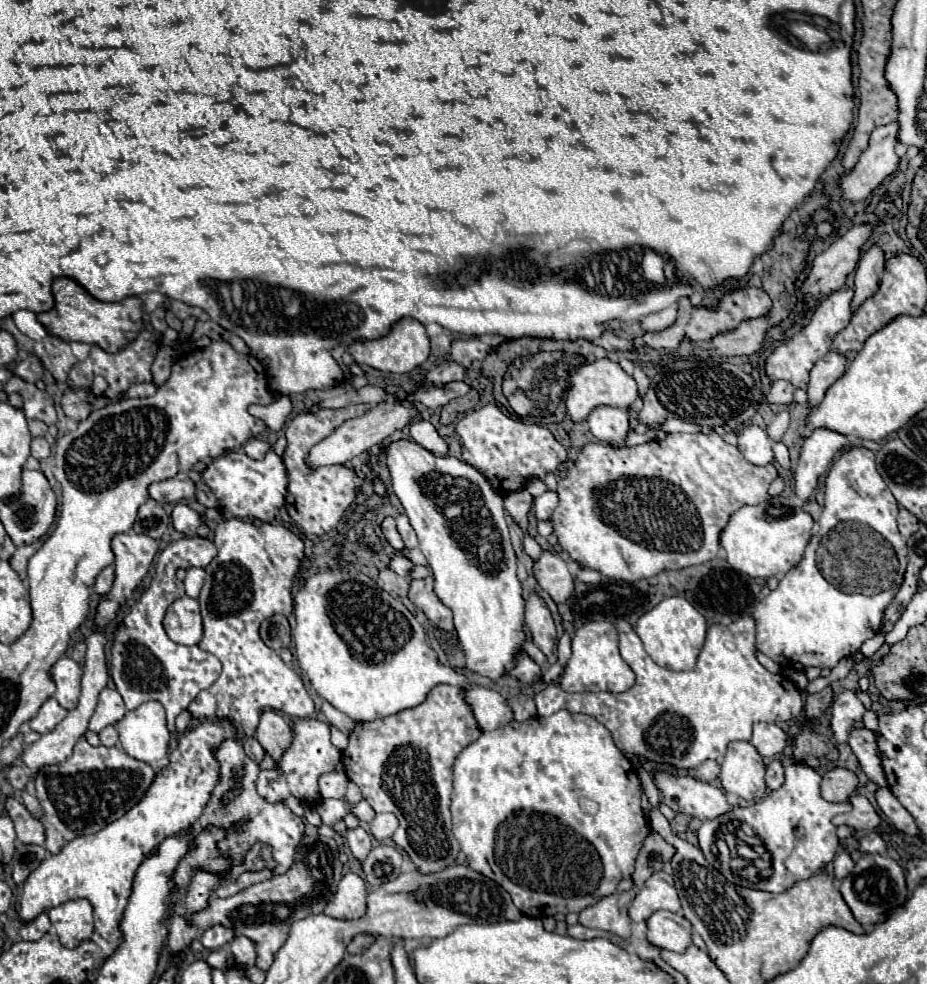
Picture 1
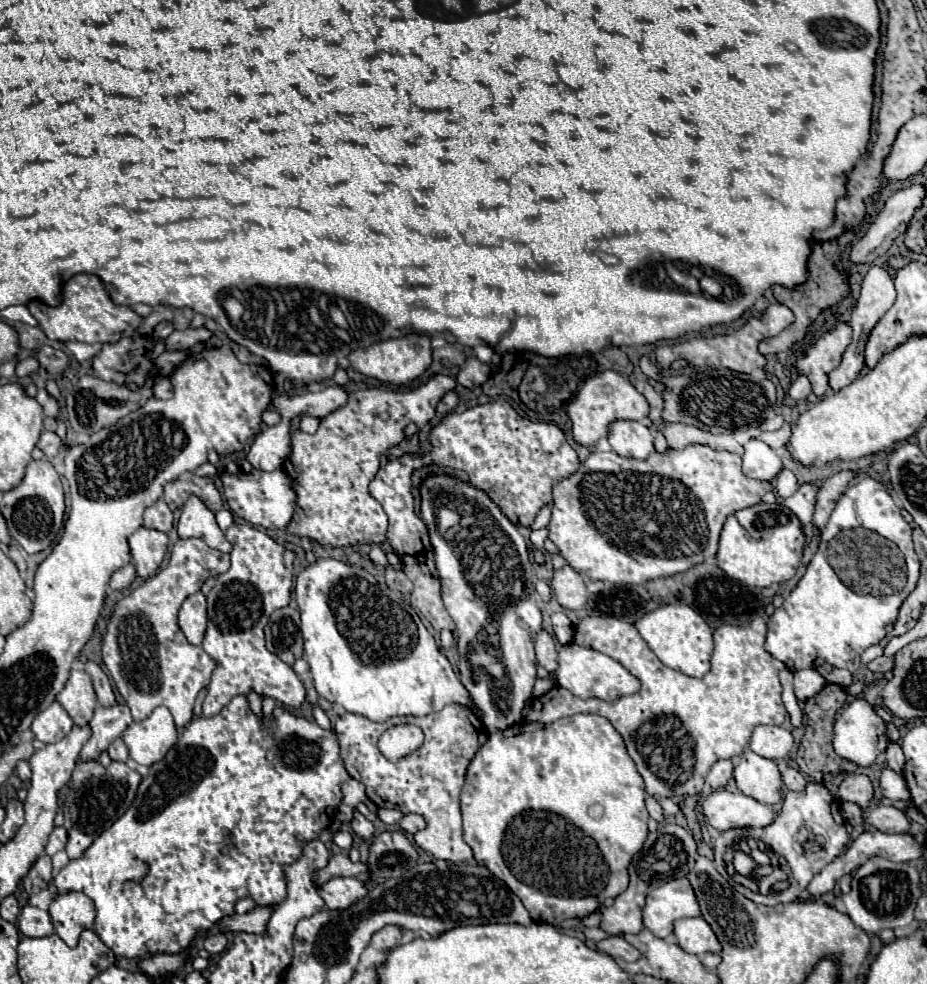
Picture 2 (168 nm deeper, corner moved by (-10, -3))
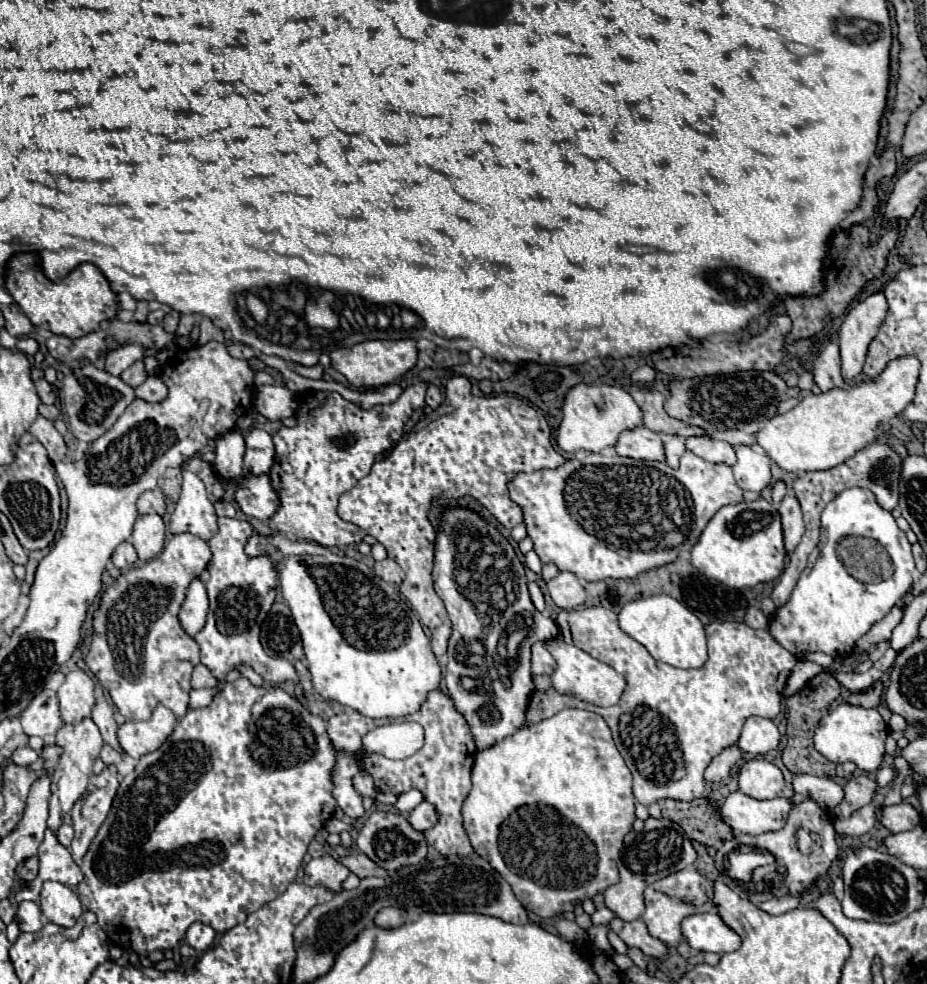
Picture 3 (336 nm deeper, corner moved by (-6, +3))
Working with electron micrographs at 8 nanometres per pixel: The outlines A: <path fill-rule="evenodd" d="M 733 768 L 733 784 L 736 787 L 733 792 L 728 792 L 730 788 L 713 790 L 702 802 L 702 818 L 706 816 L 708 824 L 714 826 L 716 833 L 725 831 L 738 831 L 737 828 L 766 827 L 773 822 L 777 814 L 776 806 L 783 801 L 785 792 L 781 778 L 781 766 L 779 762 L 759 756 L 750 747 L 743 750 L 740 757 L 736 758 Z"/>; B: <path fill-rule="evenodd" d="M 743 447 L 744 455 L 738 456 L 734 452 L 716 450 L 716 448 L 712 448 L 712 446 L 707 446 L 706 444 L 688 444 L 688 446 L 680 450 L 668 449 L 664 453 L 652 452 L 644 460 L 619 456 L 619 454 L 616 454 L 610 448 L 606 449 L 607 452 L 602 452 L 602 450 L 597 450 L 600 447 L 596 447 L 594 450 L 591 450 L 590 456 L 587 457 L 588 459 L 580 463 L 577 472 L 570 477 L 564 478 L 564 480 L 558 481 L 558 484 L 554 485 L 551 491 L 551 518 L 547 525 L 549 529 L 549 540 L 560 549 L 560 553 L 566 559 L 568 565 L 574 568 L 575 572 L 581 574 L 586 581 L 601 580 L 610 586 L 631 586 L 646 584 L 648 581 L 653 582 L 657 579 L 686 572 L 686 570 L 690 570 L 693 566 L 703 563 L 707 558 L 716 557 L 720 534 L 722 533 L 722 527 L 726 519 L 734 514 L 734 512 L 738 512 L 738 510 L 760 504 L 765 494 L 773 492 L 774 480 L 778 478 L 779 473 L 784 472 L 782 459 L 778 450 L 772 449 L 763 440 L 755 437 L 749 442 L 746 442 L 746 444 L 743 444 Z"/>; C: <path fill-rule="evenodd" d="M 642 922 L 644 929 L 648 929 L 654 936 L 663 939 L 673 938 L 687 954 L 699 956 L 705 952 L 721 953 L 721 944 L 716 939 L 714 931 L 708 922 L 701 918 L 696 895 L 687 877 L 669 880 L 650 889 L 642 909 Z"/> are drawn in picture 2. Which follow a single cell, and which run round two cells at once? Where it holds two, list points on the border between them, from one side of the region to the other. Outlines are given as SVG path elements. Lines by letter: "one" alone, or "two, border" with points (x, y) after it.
A: two, border (735, 790), (739, 790), (775, 808)
B: two, border (741, 456), (741, 469), (749, 477), (773, 481)
C: two, border (700, 917), (678, 918), (672, 924), (672, 937)

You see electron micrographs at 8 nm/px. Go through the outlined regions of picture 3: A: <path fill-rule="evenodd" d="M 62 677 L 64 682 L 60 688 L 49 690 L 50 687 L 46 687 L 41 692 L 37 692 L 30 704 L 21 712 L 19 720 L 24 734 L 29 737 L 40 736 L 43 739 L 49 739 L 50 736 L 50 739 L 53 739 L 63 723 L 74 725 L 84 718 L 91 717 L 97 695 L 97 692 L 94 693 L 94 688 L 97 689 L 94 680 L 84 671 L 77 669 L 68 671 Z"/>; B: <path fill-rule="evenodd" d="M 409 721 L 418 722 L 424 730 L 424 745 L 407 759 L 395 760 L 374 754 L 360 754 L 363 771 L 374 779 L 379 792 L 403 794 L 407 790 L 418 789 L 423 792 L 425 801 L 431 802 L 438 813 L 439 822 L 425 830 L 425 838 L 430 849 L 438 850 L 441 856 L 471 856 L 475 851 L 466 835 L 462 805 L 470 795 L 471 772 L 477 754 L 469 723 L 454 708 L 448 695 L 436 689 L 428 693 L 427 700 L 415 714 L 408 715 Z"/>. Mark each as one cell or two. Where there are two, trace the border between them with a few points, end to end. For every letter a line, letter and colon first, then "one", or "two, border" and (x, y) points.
A: two, border (55, 689), (59, 715), (63, 722)
B: one

